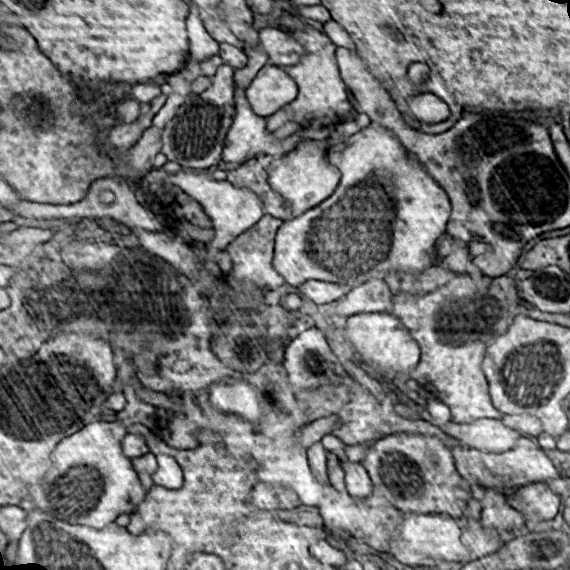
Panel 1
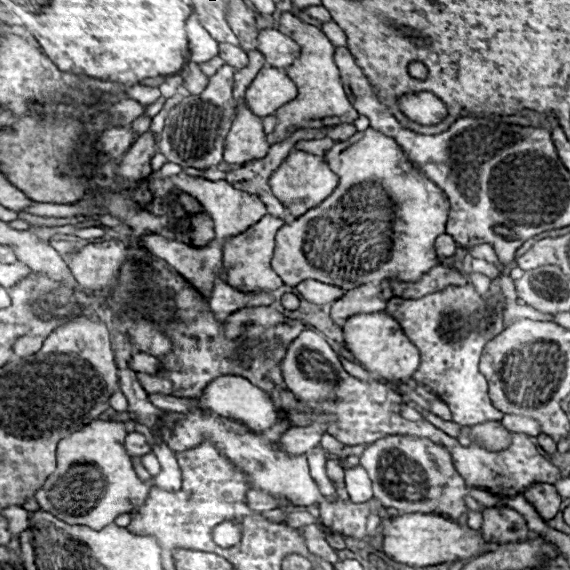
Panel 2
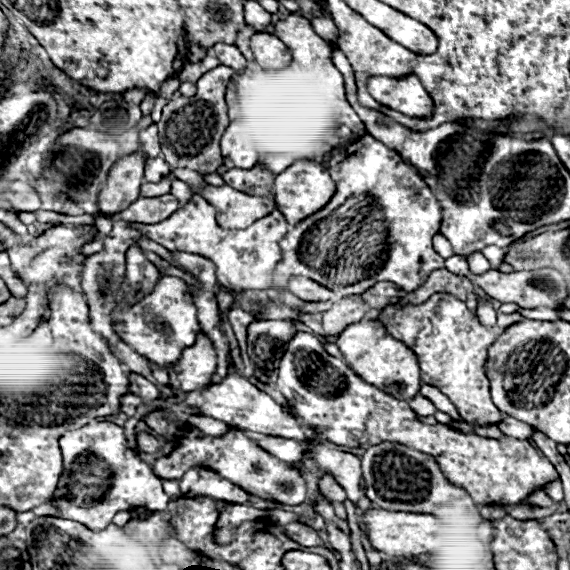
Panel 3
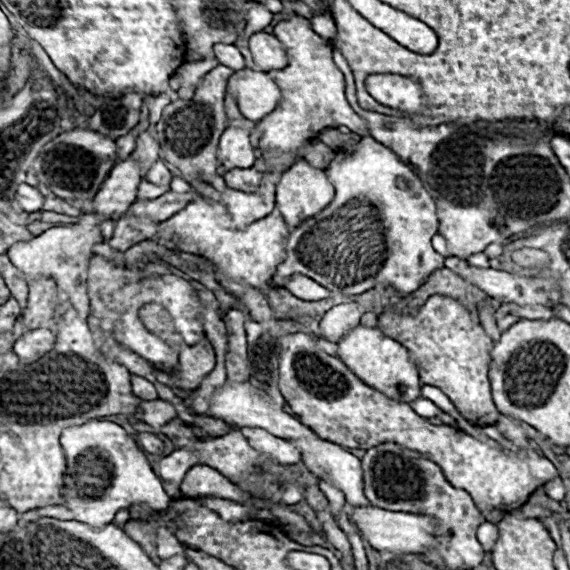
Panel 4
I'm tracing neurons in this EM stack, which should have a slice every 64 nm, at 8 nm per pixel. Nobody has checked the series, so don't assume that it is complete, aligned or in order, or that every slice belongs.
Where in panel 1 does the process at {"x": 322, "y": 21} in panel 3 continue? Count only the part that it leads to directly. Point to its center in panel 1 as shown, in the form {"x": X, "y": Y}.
{"x": 335, "y": 32}

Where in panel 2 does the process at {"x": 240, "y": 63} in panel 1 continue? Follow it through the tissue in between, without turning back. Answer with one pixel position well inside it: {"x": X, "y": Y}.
{"x": 234, "y": 56}

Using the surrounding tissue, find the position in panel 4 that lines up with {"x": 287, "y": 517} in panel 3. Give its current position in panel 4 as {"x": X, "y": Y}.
{"x": 287, "y": 517}

